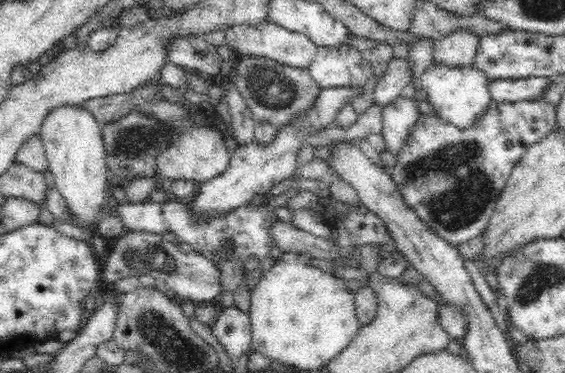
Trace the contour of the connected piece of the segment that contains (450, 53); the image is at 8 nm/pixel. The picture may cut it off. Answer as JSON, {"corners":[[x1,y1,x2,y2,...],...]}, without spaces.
{"corners":[[459,30,434,41,433,63,446,67,466,67,473,65,480,45,480,36,469,30]]}

